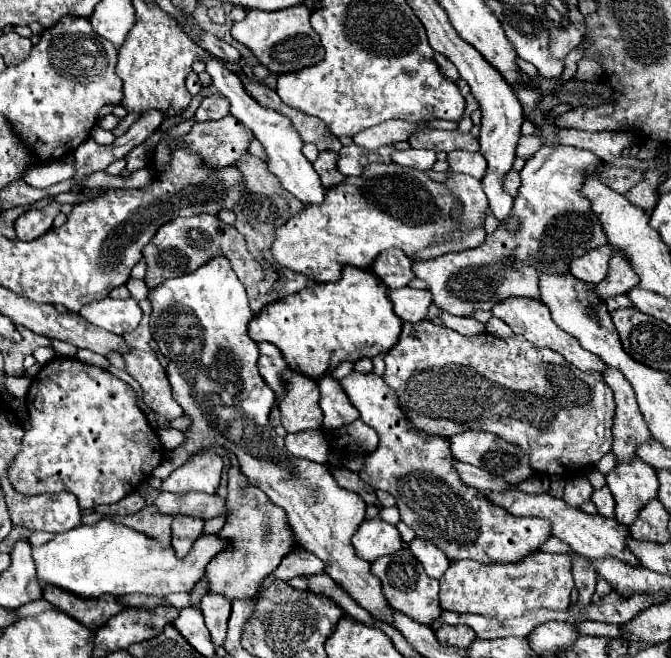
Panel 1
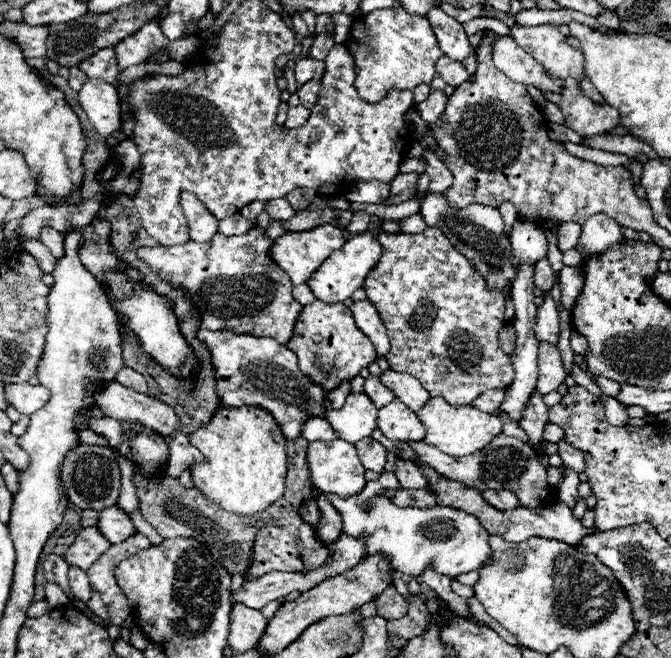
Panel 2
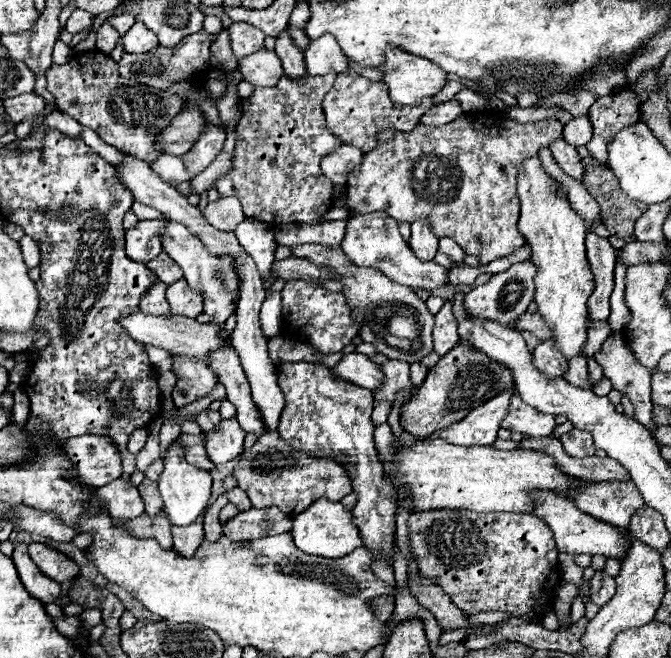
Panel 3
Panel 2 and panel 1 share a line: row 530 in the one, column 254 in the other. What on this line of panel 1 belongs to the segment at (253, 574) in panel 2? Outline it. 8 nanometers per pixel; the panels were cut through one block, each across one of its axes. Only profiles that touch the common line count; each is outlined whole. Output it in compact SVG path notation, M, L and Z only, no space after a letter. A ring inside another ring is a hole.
M198 214L190 218L176 218L172 222L166 222L162 228L158 228L152 242L144 248L144 260L146 260L146 286L156 288L160 282L184 274L192 274L200 266L204 266L212 256L218 256L218 252L230 262L236 276L244 282L244 288L256 286L264 278L264 270L260 262L246 250L246 242L242 234L238 234L236 228L224 224L218 216L210 214Z

